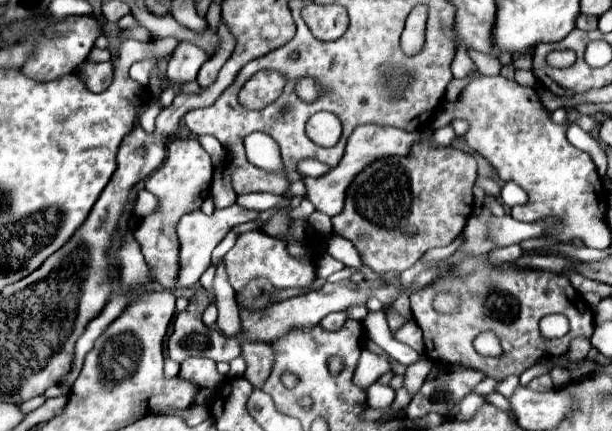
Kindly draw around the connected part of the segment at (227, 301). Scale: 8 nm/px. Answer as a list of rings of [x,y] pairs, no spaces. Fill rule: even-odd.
[[[219,259],[217,263],[217,275],[215,275],[215,297],[217,297],[217,307],[219,307],[219,319],[217,325],[219,329],[227,335],[227,337],[239,337],[241,335],[241,321],[239,321],[239,307],[235,305],[235,291],[231,289],[229,281],[227,281],[227,271],[223,265],[223,259]]]

